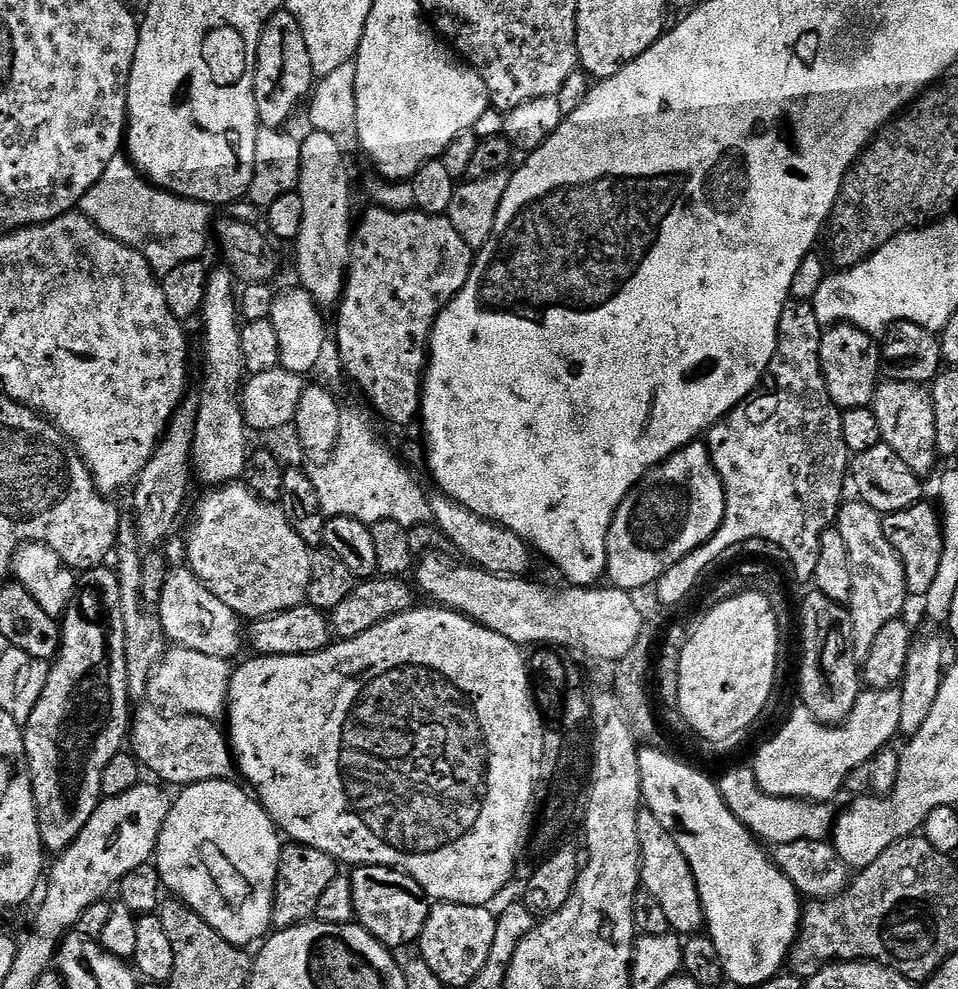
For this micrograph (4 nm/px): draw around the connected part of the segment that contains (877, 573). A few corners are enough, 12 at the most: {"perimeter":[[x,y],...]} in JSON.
{"perimeter":[[859,498],[840,509],[854,574],[856,647],[866,654],[910,600],[884,516]]}

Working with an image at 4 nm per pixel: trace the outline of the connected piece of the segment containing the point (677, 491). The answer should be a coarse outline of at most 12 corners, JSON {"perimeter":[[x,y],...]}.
{"perimeter":[[707,443],[679,448],[616,512],[607,579],[651,589],[719,530]]}

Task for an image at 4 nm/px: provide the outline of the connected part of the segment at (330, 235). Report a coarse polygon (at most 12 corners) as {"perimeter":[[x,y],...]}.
{"perimeter":[[303,137],[297,268],[320,302],[352,259],[352,176],[337,137]]}

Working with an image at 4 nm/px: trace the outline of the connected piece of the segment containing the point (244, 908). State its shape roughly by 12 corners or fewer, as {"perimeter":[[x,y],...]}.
{"perimeter":[[227,779],[175,797],[155,859],[232,944],[274,924],[282,832]]}

